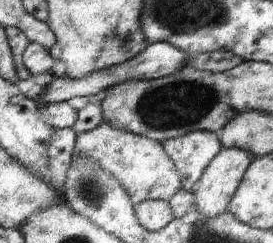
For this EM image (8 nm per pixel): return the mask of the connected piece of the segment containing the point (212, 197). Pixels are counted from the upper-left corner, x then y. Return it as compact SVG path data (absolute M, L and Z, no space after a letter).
M222 148L194 187L195 209L207 218L226 212L248 167L250 159L245 151Z

